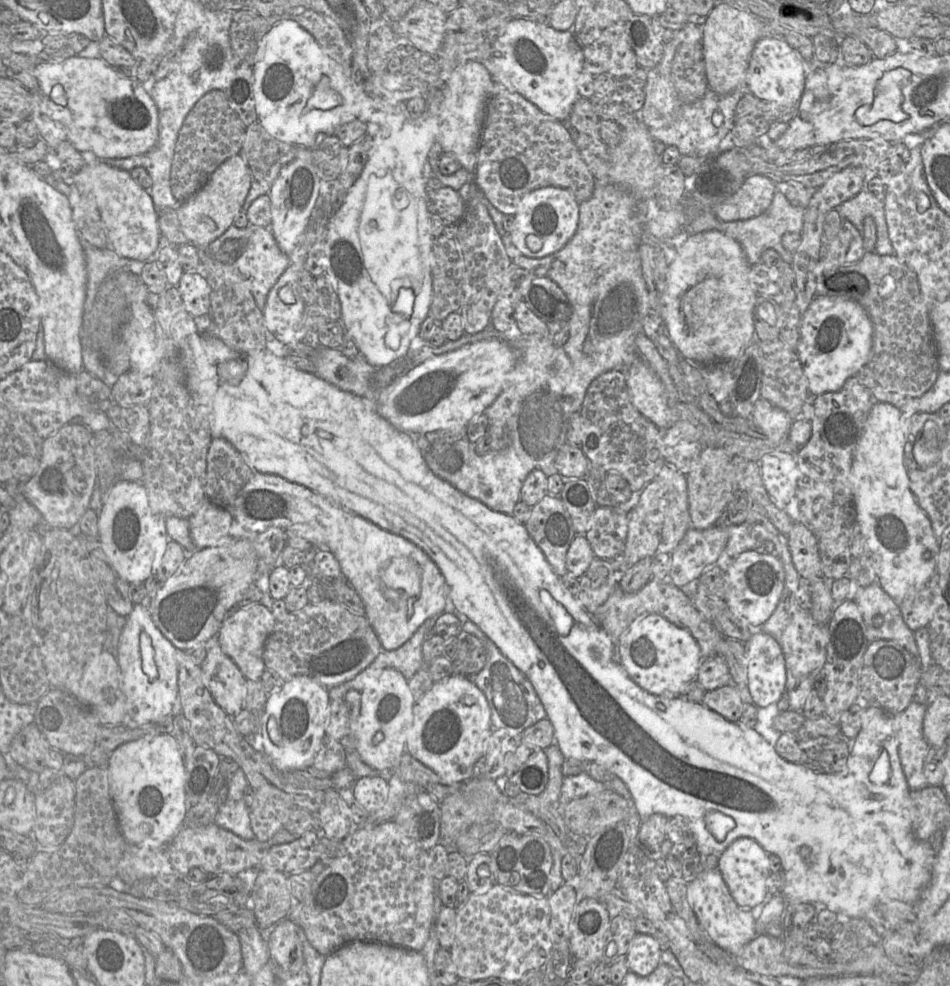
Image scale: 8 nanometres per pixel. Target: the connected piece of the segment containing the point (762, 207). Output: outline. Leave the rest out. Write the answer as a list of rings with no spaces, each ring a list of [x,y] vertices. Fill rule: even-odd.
[[[765,175],[748,176],[739,188],[712,207],[723,222],[747,220],[764,213],[771,205],[778,186]]]

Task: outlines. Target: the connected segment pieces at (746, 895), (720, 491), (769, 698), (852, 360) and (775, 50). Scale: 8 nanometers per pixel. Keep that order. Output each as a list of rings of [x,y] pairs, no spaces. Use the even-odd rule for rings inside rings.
[[[740,837],[732,842],[718,858],[720,871],[732,897],[743,908],[762,903],[767,894],[767,880],[771,873],[768,853],[754,839]]]
[[[705,446],[695,466],[686,475],[686,481],[691,527],[704,530],[715,525],[737,490],[732,458],[723,449]]]
[[[753,631],[745,642],[748,690],[753,704],[767,707],[783,697],[787,672],[784,656],[777,641],[769,634]]]
[[[815,297],[801,317],[795,352],[808,381],[809,393],[818,396],[842,388],[846,380],[866,366],[872,350],[873,324],[856,301]]]
[[[767,35],[756,43],[750,57],[746,77],[746,89],[759,99],[783,108],[799,103],[806,84],[806,61],[786,41]]]

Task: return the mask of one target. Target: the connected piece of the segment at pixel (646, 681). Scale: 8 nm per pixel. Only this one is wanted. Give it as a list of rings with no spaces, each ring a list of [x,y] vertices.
[[[645,613],[638,616],[622,634],[617,645],[621,665],[627,675],[641,689],[654,695],[678,696],[686,685],[696,679],[703,660],[700,647],[691,633],[657,613]]]

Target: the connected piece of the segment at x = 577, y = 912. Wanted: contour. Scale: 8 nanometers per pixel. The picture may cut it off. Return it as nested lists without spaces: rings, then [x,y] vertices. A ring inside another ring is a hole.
[[[583,897],[576,902],[570,922],[569,945],[576,960],[597,964],[604,951],[611,916],[601,900]]]

